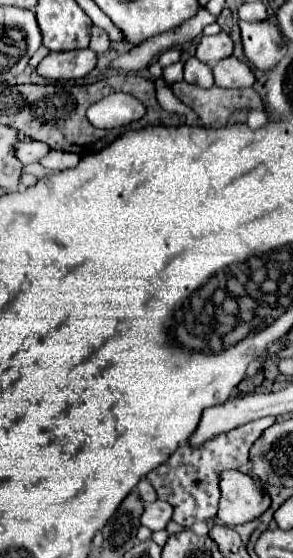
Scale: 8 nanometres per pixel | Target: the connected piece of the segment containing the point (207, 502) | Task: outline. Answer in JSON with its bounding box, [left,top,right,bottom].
[146,416,276,528]

